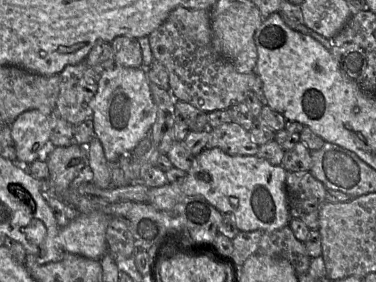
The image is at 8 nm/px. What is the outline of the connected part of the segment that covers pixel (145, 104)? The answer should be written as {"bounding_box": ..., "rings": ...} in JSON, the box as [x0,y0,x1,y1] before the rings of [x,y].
{"bounding_box":[92,65,156,162],"rings":[[[115,65],[100,74],[98,88],[92,99],[92,109],[95,137],[101,142],[106,159],[116,162],[121,156],[130,155],[149,134],[156,116],[146,68]]]}

